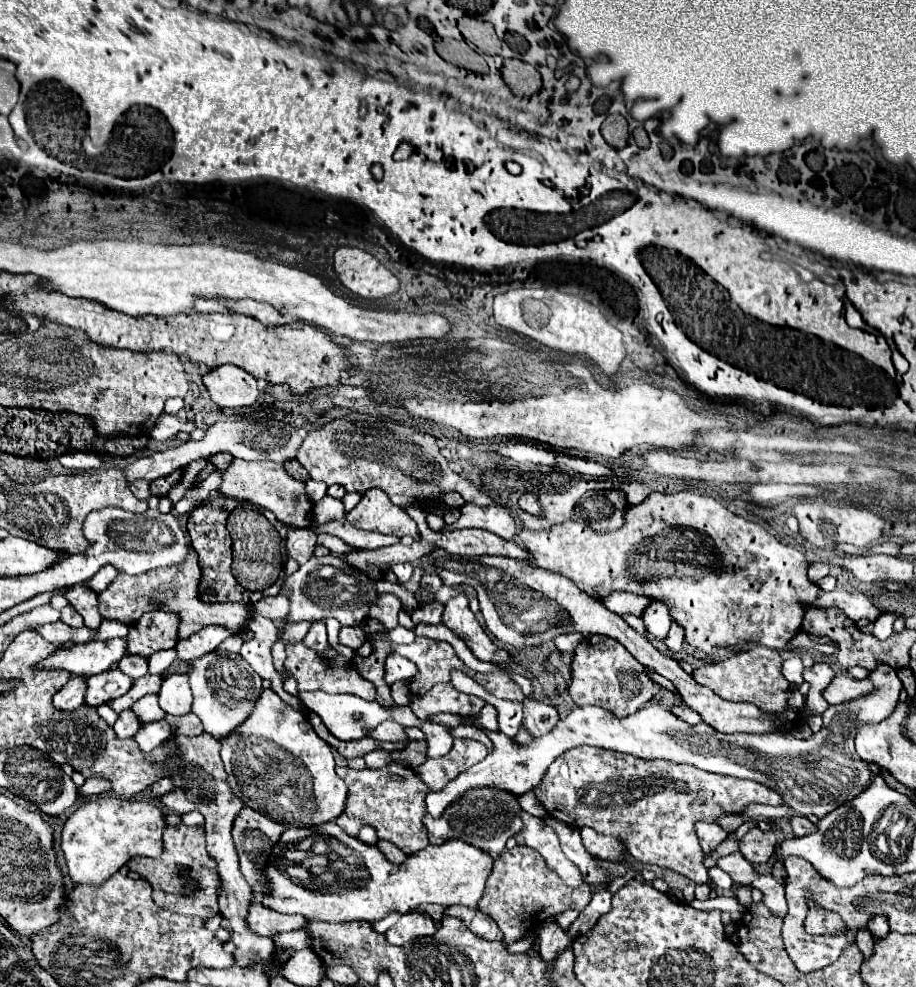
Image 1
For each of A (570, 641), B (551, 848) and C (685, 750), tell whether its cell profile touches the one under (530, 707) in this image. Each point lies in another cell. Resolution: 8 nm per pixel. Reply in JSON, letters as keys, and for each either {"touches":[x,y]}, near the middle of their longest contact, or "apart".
{"A":"apart","B":"apart","C":{"touches":[549,731]}}

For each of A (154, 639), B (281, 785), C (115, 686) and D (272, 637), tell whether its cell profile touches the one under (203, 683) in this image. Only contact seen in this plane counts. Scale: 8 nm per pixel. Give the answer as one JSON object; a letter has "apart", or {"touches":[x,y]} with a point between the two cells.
{"A":"apart","B":{"touches":[244,719]},"C":"apart","D":{"touches":[251,667]}}

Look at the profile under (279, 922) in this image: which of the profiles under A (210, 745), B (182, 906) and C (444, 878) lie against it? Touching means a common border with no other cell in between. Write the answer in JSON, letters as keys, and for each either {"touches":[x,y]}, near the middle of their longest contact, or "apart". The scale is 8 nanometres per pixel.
{"A":{"touches":[249,927]},"B":"apart","C":{"touches":[281,912]}}

